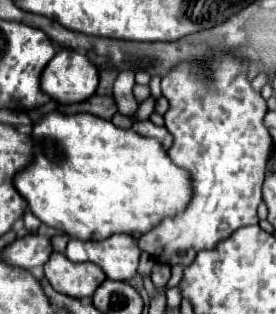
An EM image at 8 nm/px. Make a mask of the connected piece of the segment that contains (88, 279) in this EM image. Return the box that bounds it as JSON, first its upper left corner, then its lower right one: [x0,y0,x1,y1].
[44,251,106,297]

